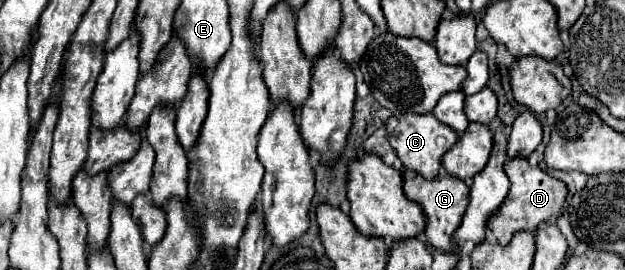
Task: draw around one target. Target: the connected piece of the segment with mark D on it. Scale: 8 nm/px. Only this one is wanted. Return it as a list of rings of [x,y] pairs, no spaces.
[[[525,158],[509,160],[505,164],[505,174],[509,176],[509,182],[511,182],[509,194],[503,200],[503,204],[497,208],[497,212],[487,220],[499,244],[507,244],[509,238],[519,230],[533,232],[535,226],[539,226],[541,222],[559,218],[559,210],[563,208],[563,202],[567,196],[567,186],[561,180],[549,176],[539,166],[531,166]]]

